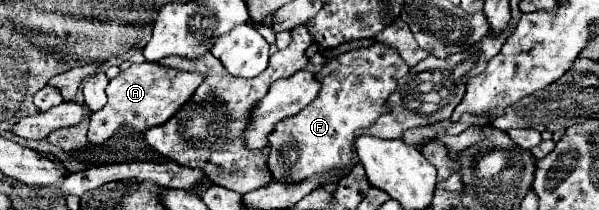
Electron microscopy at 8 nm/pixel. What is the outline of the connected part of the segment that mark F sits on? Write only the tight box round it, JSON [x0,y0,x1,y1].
[269,43,409,187]

